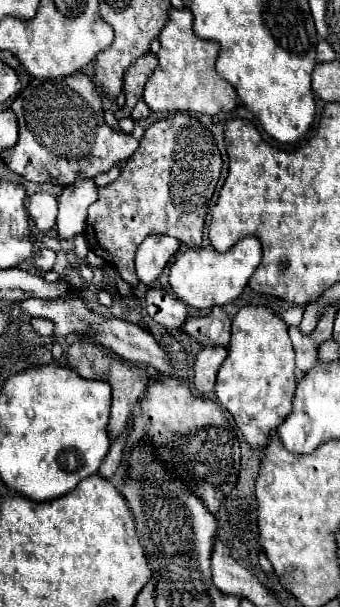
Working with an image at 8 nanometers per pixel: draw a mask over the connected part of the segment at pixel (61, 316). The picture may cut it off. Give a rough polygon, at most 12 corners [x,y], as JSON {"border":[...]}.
{"border":[[27,299],[23,313],[47,317],[55,335],[91,335],[115,355],[173,373],[153,335],[67,299]]}

